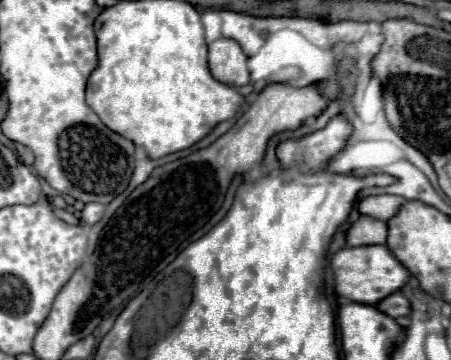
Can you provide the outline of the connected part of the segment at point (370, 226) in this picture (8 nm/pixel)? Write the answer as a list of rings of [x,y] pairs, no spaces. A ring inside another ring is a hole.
[[[361,216],[347,232],[349,246],[367,246],[367,244],[385,244],[387,242],[387,224],[371,216]]]

